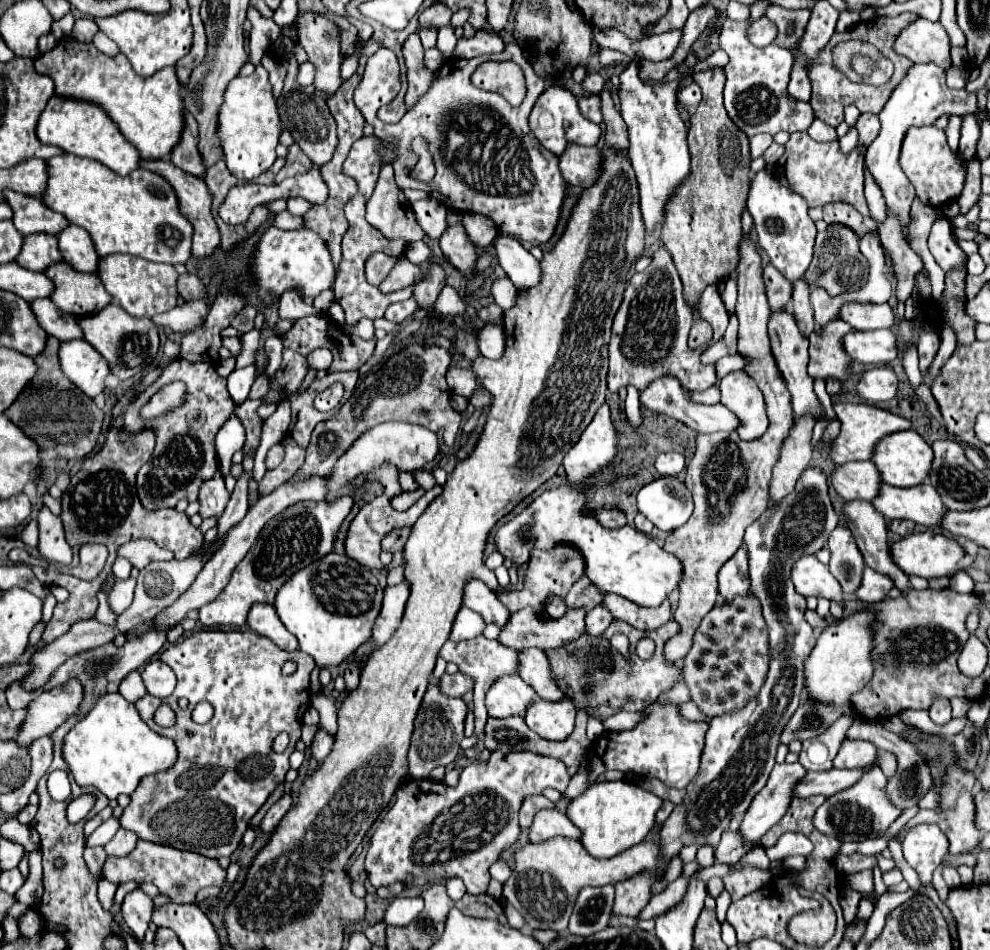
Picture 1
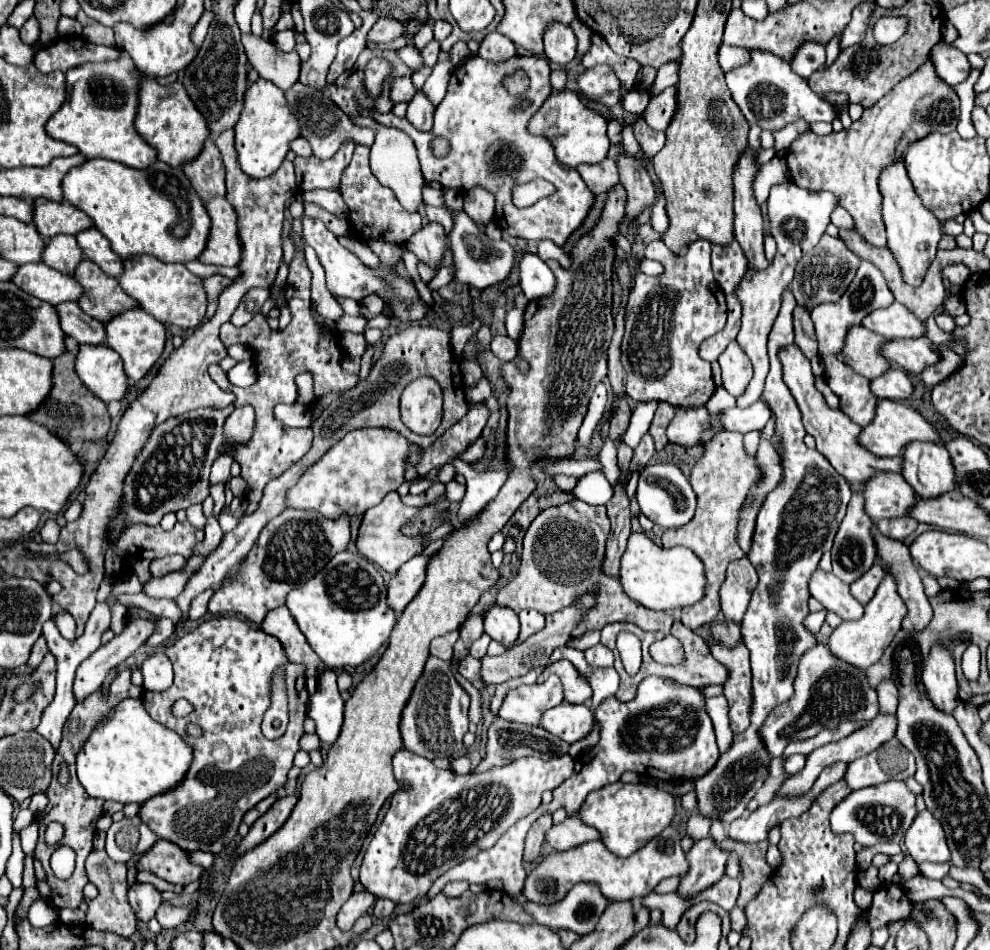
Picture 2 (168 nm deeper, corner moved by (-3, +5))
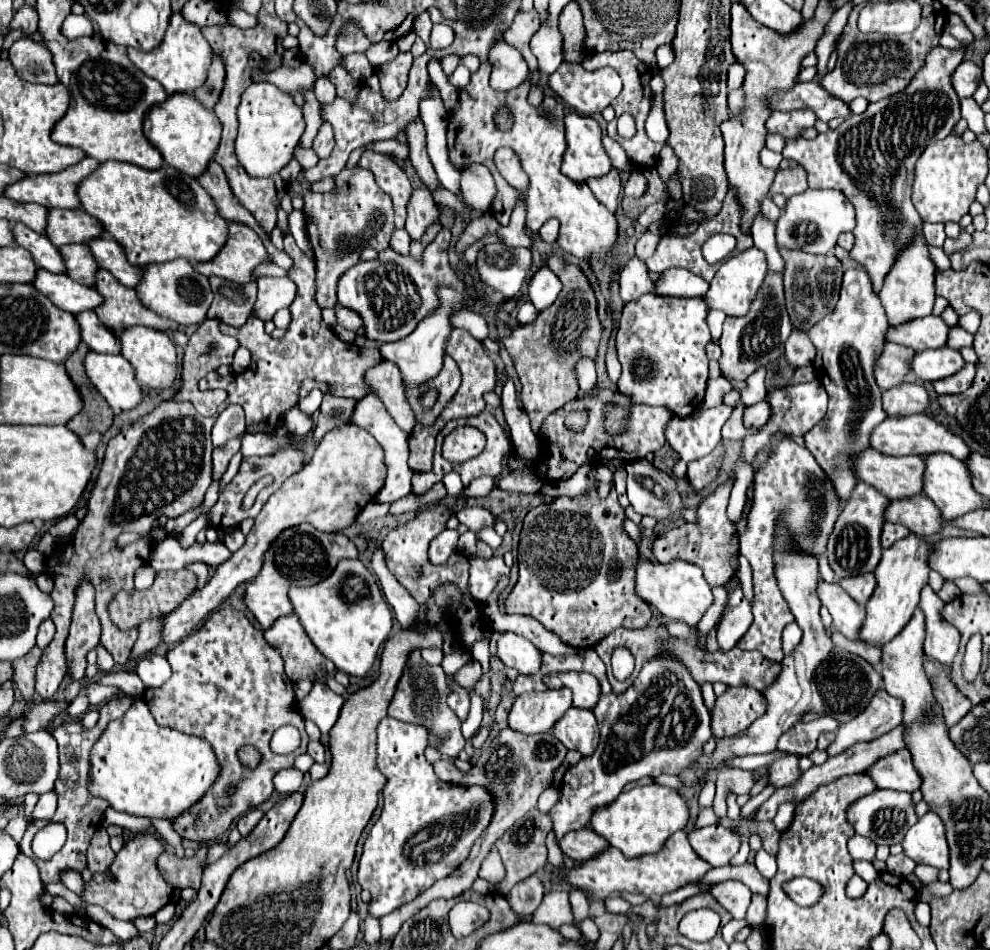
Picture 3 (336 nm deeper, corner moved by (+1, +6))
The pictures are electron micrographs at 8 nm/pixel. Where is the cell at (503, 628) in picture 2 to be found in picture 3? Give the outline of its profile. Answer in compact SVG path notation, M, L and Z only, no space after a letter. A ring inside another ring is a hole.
M512 632L500 636L498 658L506 666L516 668L520 674L536 674L542 666L542 652L522 636L514 636Z

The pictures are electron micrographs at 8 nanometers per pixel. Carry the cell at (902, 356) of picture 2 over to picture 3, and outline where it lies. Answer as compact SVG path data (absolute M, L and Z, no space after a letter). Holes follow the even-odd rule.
M952 348L920 352L912 358L912 372L918 380L942 380L964 368L964 358Z

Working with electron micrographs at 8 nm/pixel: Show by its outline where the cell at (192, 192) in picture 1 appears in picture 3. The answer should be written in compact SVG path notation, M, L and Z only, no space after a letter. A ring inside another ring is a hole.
M230 222L228 228L228 244L218 252L218 256L204 264L192 264L196 272L204 276L218 276L230 282L248 284L254 278L254 270L262 264L270 262L270 256L256 236L252 228L244 228L244 224Z

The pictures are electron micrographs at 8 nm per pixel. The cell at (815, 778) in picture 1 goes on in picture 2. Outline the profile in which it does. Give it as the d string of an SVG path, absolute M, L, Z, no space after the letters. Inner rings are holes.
M896 737L886 741L880 749L848 763L844 781L850 789L864 789L868 785L878 785L890 779L906 779L914 775L914 757Z

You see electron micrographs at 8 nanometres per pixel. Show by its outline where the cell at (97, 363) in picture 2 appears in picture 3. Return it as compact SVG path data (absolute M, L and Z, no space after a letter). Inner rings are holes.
M88 352L84 364L88 378L106 398L112 410L128 412L142 402L144 392L136 382L132 364L124 360L124 356Z

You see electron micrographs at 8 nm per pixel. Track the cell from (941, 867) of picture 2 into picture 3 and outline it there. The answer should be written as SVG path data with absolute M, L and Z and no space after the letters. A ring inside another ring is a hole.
M898 854L898 856L888 856L886 866L888 866L888 872L892 872L892 874L898 874L898 876L906 878L906 876L914 870L914 866L916 866L916 864L914 864L908 856Z

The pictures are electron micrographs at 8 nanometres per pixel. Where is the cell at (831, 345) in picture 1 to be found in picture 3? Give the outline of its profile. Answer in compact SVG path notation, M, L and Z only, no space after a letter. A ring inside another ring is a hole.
M888 342L884 346L884 352L880 354L880 360L876 362L876 372L874 372L880 390L890 390L904 384L906 380L912 380L910 362L914 354L916 352L912 352L912 348L906 348L894 342Z

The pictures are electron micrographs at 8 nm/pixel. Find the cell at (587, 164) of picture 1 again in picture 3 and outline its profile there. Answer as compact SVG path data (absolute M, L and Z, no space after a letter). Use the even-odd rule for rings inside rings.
M612 168L612 172L600 180L588 180L590 190L594 192L594 196L610 210L616 212L618 208L618 198L620 198L620 190L622 190L622 182L618 172Z

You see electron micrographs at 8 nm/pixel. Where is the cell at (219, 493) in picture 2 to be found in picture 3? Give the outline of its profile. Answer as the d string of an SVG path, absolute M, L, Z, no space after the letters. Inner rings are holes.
M240 436L238 438L232 438L232 440L228 440L222 448L214 448L214 454L212 454L212 462L214 462L214 480L218 480L218 478L222 478L222 474L226 472L226 468L228 468L228 462L230 462L230 458L240 450Z

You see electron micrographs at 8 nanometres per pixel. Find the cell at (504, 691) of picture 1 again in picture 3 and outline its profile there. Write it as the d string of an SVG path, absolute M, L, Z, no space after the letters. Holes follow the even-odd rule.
M568 688L548 692L520 694L508 714L512 730L522 734L550 732L554 724L572 708L572 692Z

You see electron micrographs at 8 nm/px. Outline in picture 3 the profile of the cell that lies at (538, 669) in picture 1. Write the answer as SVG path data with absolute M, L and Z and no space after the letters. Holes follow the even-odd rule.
M584 672L552 674L552 676L548 676L548 686L554 690L564 688L564 686L570 688L574 694L576 708L592 710L600 700L600 684L592 674L584 674Z

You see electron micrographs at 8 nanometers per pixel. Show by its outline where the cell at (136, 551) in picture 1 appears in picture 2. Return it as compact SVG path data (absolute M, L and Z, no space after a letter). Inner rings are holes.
M168 555L168 557L154 559L154 561L150 563L150 573L162 577L164 573L178 571L178 569L182 569L184 565L186 565L186 559L184 559L184 557L180 557L180 555Z

